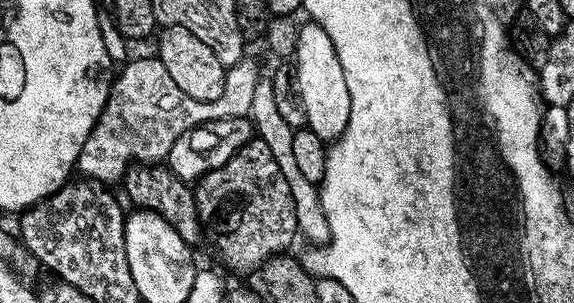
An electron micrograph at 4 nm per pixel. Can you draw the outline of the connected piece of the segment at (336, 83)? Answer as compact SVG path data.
M308 20L305 23L300 26L294 55L296 92L304 109L307 129L313 130L319 138L336 140L350 120L350 88L346 88L344 69L342 64L338 64L338 52L334 52L330 38L317 22Z

